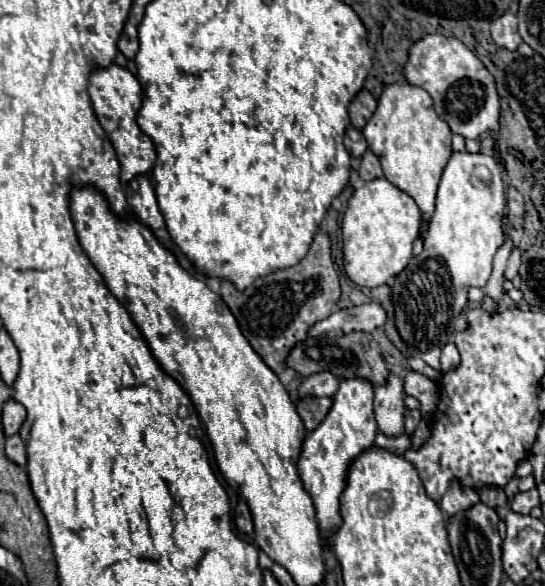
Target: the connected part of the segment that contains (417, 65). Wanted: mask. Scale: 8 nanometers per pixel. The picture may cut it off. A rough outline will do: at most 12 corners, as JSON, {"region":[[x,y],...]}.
{"region":[[460,40],[410,48],[410,84],[452,132],[498,130],[494,78]]}

